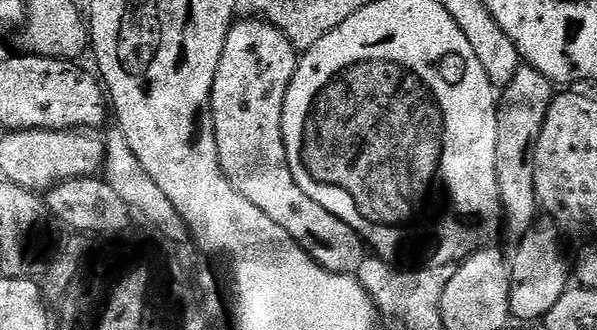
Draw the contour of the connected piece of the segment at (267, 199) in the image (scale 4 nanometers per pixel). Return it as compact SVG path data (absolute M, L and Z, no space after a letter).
M240 19L233 24L232 30L228 32L226 47L222 51L222 59L218 63L218 71L214 75L214 87L212 88L210 112L212 115L214 135L218 143L218 159L220 160L222 171L226 175L226 179L232 184L233 189L239 191L246 199L250 199L250 203L254 203L254 207L258 207L258 211L270 215L270 219L274 219L274 223L278 223L278 227L282 227L282 231L286 231L294 238L304 250L312 255L312 258L316 260L322 268L329 269L332 273L346 273L352 275L357 272L359 265L366 256L365 242L362 240L359 233L355 233L346 223L342 223L342 219L330 215L330 211L326 211L326 207L318 207L318 203L314 203L314 199L310 199L310 195L306 195L306 191L302 191L302 187L298 187L298 183L294 183L294 175L290 171L290 163L286 155L286 143L282 135L282 107L286 99L286 91L294 79L294 71L296 70L297 64L298 50L296 46L293 45L292 40L290 40L282 30L271 25L269 21L263 19Z

